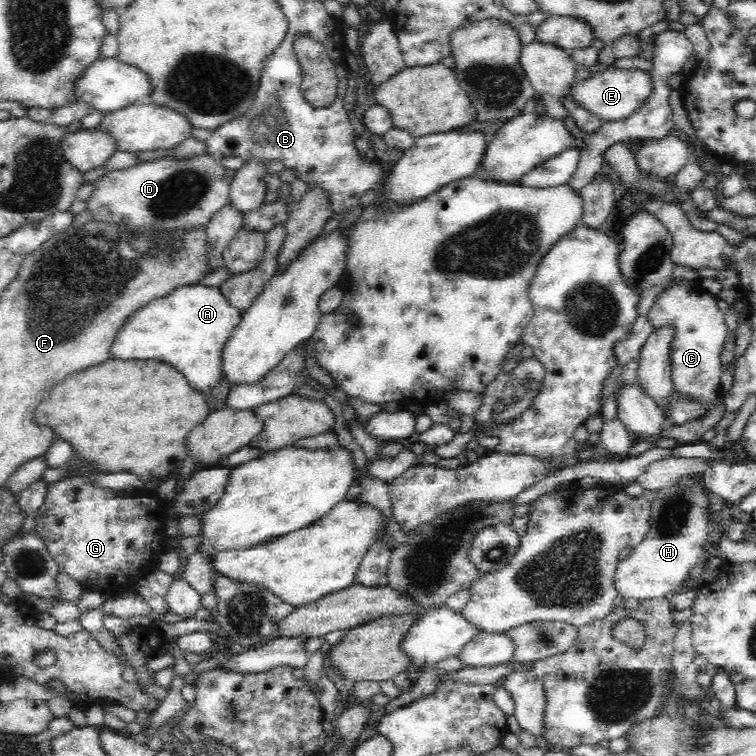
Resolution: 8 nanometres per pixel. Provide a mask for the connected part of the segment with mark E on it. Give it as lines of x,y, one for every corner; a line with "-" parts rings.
610,68
603,72
593,73
590,77
579,82
574,82
568,90
572,100
592,112
604,121
619,121
628,118
645,103
653,90
653,81
650,71
641,69
618,69

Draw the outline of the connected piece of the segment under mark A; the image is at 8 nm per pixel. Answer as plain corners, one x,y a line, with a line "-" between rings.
194,284
175,288
169,295
154,299
142,312
133,312
122,325
113,343
113,358
118,360
166,360
166,364
174,364
174,368
182,368
186,380
194,384
194,388
202,388
202,392
211,392
225,375
223,358
225,344
232,332
241,322
241,312
229,303
229,299
218,287
206,287

